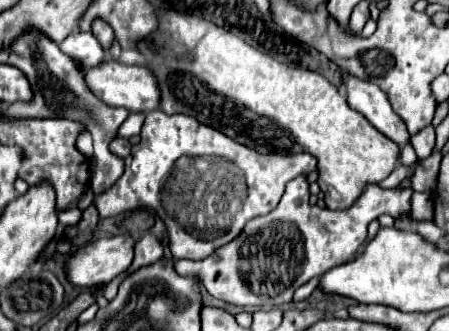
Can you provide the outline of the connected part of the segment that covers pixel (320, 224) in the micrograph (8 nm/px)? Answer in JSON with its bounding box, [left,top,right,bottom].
[175,176,411,306]

